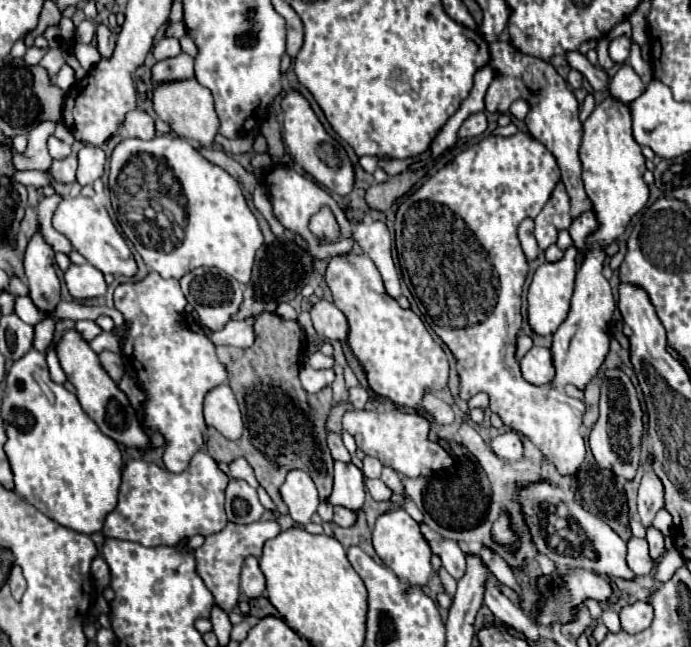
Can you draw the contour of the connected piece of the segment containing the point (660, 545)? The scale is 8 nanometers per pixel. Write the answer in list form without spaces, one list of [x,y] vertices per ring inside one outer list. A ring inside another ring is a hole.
[[[654,526],[646,528],[646,540],[650,544],[650,554],[652,558],[658,558],[664,552],[664,536],[660,530],[656,530]]]

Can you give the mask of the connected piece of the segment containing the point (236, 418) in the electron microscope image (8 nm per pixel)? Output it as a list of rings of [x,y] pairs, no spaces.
[[[220,384],[206,394],[204,418],[208,426],[216,428],[220,434],[228,436],[230,440],[240,438],[244,432],[242,413],[228,384]]]

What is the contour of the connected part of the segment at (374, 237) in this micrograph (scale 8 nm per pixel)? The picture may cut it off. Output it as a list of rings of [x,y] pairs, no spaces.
[[[366,214],[354,228],[354,240],[362,246],[362,252],[370,256],[376,268],[380,270],[386,296],[398,300],[402,296],[402,290],[392,258],[393,241],[386,224],[382,221],[374,221],[369,214]]]

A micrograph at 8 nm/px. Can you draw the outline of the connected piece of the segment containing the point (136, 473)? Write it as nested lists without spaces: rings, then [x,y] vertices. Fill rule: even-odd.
[[[196,452],[188,470],[180,474],[172,474],[144,460],[130,460],[122,472],[118,506],[106,516],[102,534],[142,546],[172,546],[194,534],[208,536],[220,532],[228,524],[224,512],[226,484],[228,476],[206,452]]]

